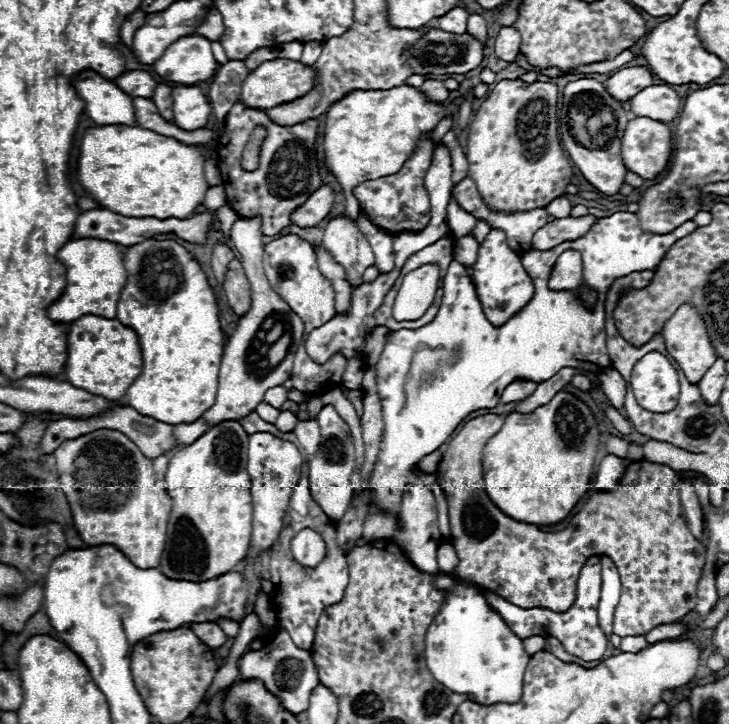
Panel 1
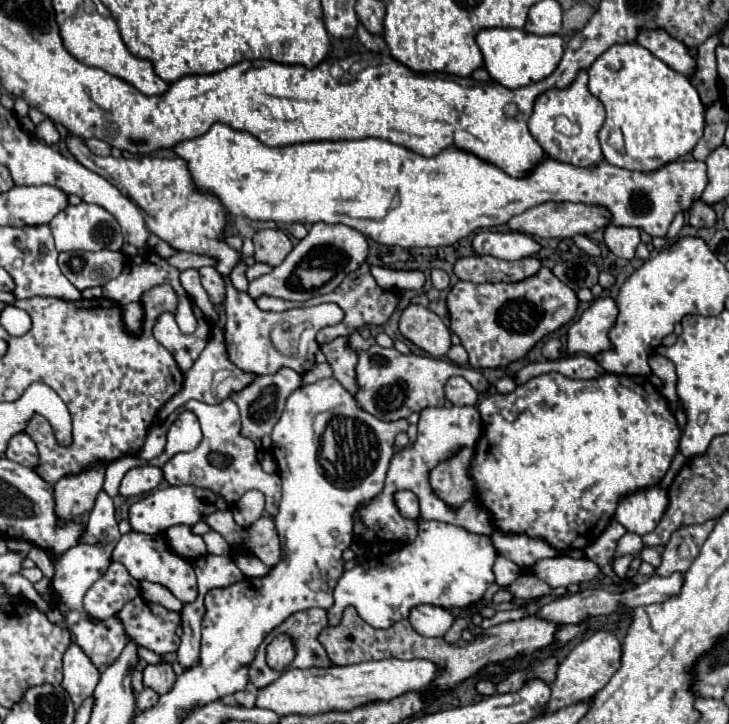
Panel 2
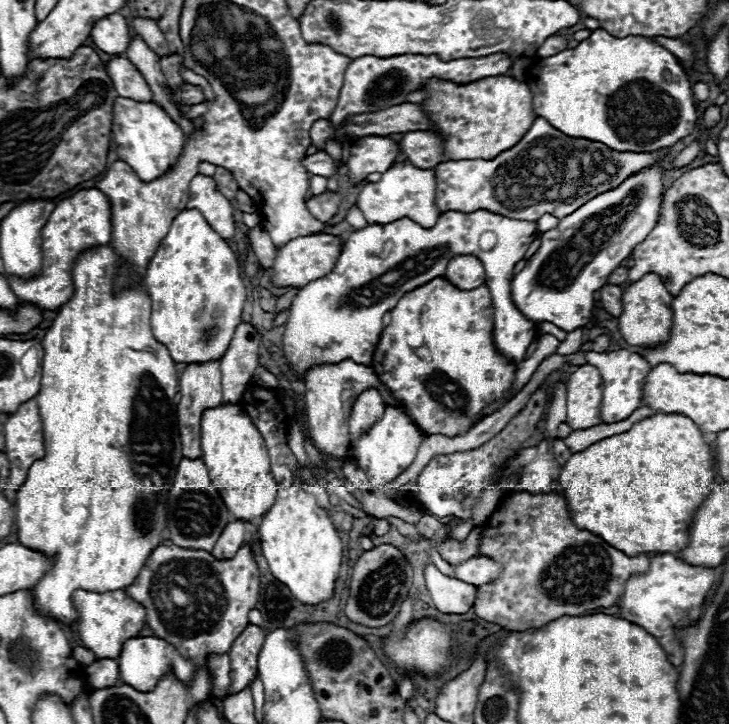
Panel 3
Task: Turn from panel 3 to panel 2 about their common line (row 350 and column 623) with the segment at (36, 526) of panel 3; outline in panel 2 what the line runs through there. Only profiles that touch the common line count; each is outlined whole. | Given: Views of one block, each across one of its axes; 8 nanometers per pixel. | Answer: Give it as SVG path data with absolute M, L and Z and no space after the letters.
M636 42L614 44L588 68L588 76L590 76L588 80L590 94L596 96L606 108L606 120L598 132L598 138L604 160L608 164L626 170L654 172L660 166L686 156L702 138L706 108L702 106L690 78L666 66L662 60L658 60L652 52L642 48L640 44Z

